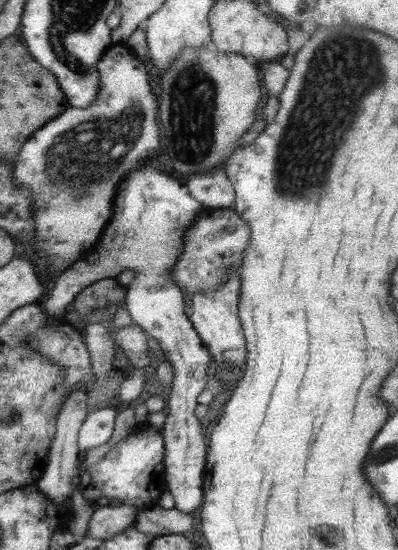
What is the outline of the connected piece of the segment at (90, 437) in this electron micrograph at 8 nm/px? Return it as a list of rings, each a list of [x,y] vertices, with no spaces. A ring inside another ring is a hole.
[[[110,407],[98,409],[83,420],[77,434],[77,445],[83,454],[89,448],[104,444],[113,433],[115,413]]]

